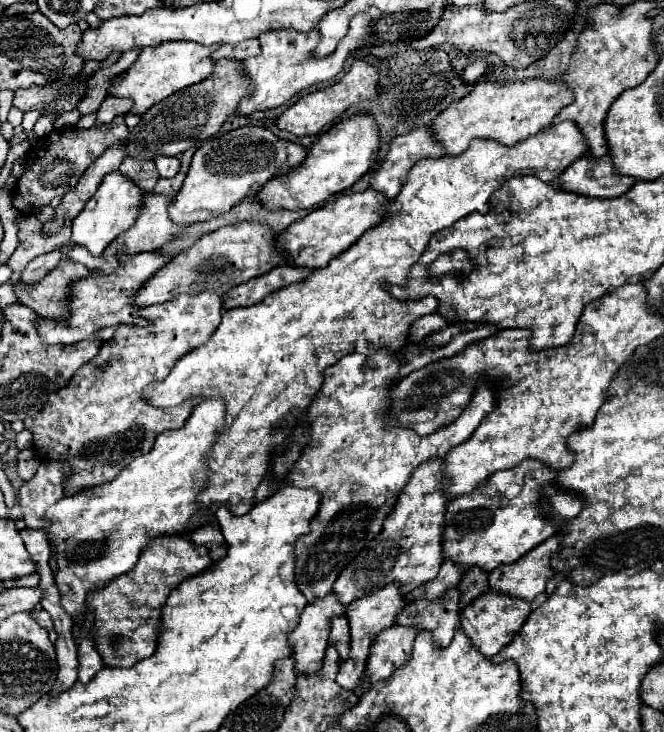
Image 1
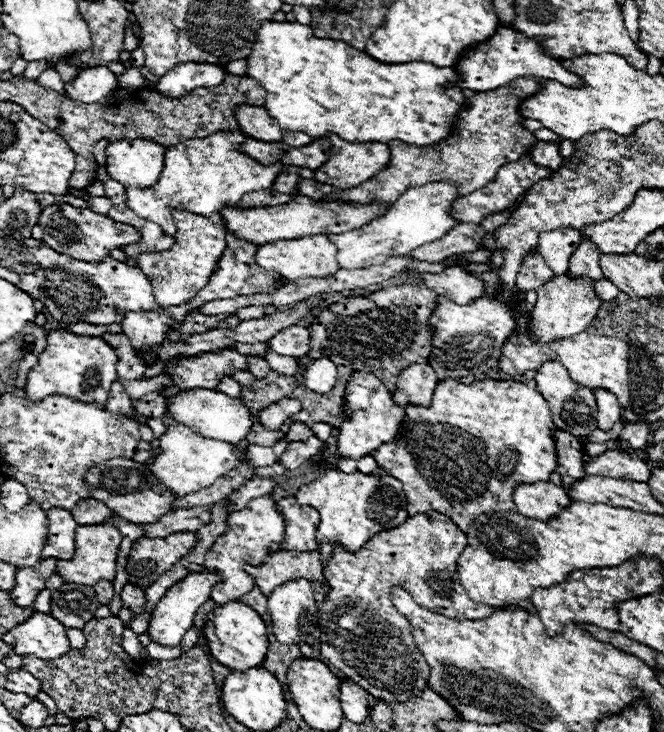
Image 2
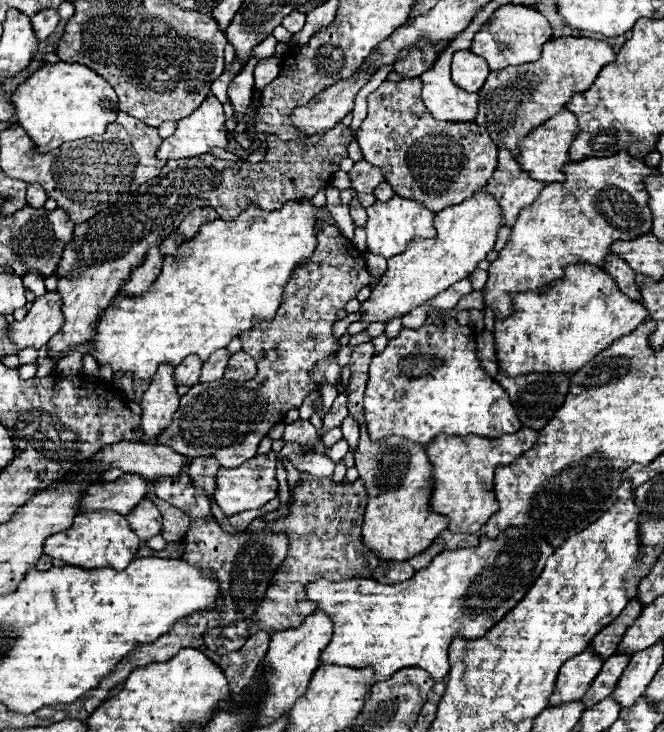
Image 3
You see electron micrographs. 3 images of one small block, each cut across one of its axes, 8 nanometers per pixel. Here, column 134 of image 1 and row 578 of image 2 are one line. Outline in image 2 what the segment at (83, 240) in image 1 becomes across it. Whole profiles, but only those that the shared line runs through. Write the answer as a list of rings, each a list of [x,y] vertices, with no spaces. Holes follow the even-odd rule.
[[[190,572],[182,582],[174,584],[150,614],[148,634],[150,634],[152,642],[156,642],[160,646],[170,646],[170,648],[178,646],[180,640],[184,638],[184,634],[192,628],[192,620],[194,620],[196,610],[210,598],[210,586],[214,586],[218,580],[222,580],[218,574]]]

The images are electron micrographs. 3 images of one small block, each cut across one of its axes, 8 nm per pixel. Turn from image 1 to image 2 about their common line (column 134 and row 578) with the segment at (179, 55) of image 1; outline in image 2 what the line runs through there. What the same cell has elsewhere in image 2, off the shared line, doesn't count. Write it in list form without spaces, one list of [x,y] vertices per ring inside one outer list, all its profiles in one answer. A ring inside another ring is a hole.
[[[112,522],[96,524],[96,526],[78,526],[76,528],[76,554],[72,560],[58,560],[56,574],[62,576],[64,582],[96,586],[100,580],[112,582],[116,576],[116,556],[120,548],[120,532],[114,528]]]

